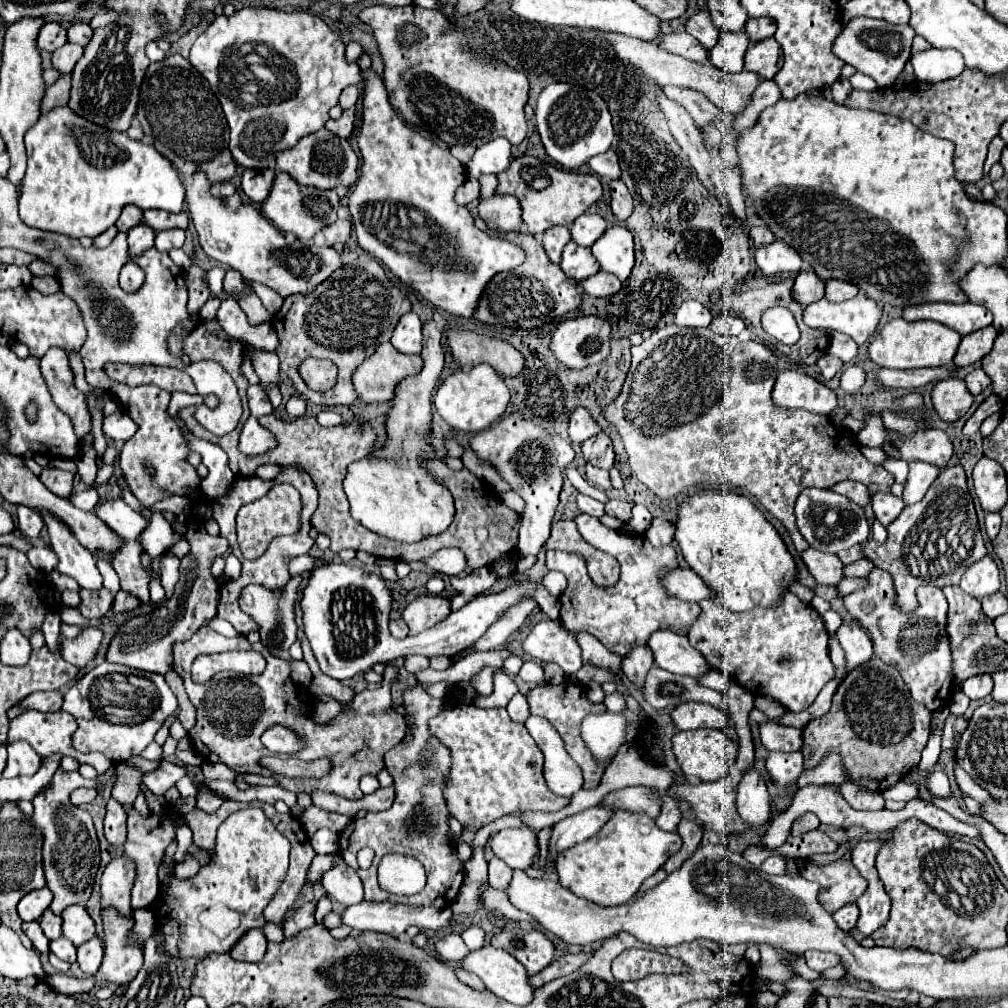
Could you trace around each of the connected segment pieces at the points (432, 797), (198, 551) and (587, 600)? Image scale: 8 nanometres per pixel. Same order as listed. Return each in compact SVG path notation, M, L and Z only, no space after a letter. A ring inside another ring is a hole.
M416 685L404 693L404 707L408 715L414 715L414 725L412 725L412 731L406 733L406 741L402 741L402 745L398 743L392 751L388 751L384 759L386 769L394 777L396 801L386 811L366 813L366 817L354 819L348 825L348 829L340 835L340 847L344 849L344 851L340 849L340 855L360 875L364 883L364 891L366 891L364 893L366 901L396 901L402 905L448 907L454 901L464 881L464 867L458 861L456 849L450 847L450 839L448 839L448 829L450 829L448 817L450 815L448 815L448 809L442 797L442 791L448 779L448 771L450 771L450 751L440 741L434 741L434 737L430 737L428 727L426 727L426 721L436 717L442 705L446 705L446 699L432 699L422 689L422 685ZM362 847L370 847L376 853L370 869L360 869L356 865L356 855L358 855L356 851L360 851ZM386 853L400 853L400 855L416 857L426 869L426 875L428 875L426 887L408 899L394 899L388 891L380 889L377 868L380 859Z
M194 523L186 531L186 539L190 543L190 553L182 557L180 581L174 587L174 595L152 613L134 615L126 623L122 623L108 645L106 661L166 675L172 669L172 645L176 641L188 641L192 633L196 633L208 619L216 615L220 593L218 581L210 573L210 567L218 555L224 555L228 551L228 541L222 537L210 537L202 523Z
M578 515L574 521L586 542L598 549L609 549L609 554L616 557L620 565L620 579L614 587L600 589L590 581L586 563L580 555L568 551L546 551L546 569L560 571L568 579L568 587L560 597L560 619L564 627L570 631L586 631L600 643L618 643L606 647L620 656L626 655L630 647L646 645L648 637L658 629L670 629L674 633L686 635L690 625L700 615L700 605L670 597L660 583L660 573L678 565L674 547L654 547L644 535L638 537L604 527L596 517Z

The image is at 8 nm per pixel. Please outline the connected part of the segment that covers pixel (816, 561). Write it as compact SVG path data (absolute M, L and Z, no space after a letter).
M808 547L806 551L800 553L800 557L802 557L802 561L806 563L810 575L812 575L818 583L832 585L832 587L836 587L836 585L840 583L844 565L842 565L842 561L840 561L836 555L832 555L832 553L822 553L822 551L818 551L818 549Z

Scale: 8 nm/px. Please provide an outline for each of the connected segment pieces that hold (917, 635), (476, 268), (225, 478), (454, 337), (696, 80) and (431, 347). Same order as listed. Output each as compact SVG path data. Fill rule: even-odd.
M872 569L866 579L868 587L844 597L848 613L854 615L860 621L860 625L868 631L874 643L876 657L894 665L900 671L912 697L918 703L926 705L930 711L938 711L940 707L950 703L948 699L952 697L950 695L952 657L950 657L950 643L946 637L948 605L942 589L938 589L936 585L922 585L916 591L920 607L916 615L912 615L914 619L892 619L892 615L888 615L888 605L892 605L892 579L882 569Z
M372 69L362 71L362 79L366 81L366 85L364 85L364 111L362 111L364 117L362 117L360 133L356 137L358 149L360 149L360 157L362 157L362 165L360 165L360 177L354 183L354 189L350 191L350 195L348 195L348 209L350 209L352 221L354 221L354 231L356 231L358 243L360 243L360 247L364 251L368 251L370 255L374 255L382 265L386 265L394 275L398 275L402 283L410 285L412 289L418 289L424 299L428 299L430 303L434 303L436 307L448 311L454 317L470 319L470 317L474 317L474 311L478 307L478 301L482 297L482 291L490 283L490 279L496 273L510 271L510 269L522 265L526 261L526 253L522 251L522 247L518 247L512 241L506 241L502 237L490 237L488 233L476 229L472 213L466 207L456 205L456 201L454 201L456 187L466 181L466 167L456 157L452 157L452 153L448 151L446 145L420 135L408 123L404 123L402 117L398 117L398 113L388 103L388 95L386 95L386 89L384 89L382 81L378 79L378 75ZM376 201L390 201L390 203L412 205L418 211L424 211L424 215L428 215L430 219L434 219L438 225L442 225L442 229L448 235L448 245L444 247L444 251L450 257L458 259L458 267L452 267L450 263L438 263L438 267L432 267L432 265L424 263L426 257L398 253L394 247L388 247L378 237L374 237L372 233L362 227L362 207L368 205L368 203L376 203Z
M190 431L186 433L186 445L190 445L190 451L200 453L202 463L208 467L208 475L202 479L202 493L206 497L220 497L228 491L230 483L234 481L234 473L228 467L228 457L222 451L220 445L214 445L206 439L194 437Z
M450 331L448 333L448 345L452 347L452 355L454 359L462 365L462 367L474 367L480 363L488 363L500 377L520 377L524 371L524 357L520 351L516 351L510 343L502 341L502 339L494 339L494 337L486 337L486 335L478 335L474 331Z
M590 31L590 33L608 39L622 61L638 67L646 77L654 79L658 85L662 85L662 87L664 85L678 85L678 87L694 89L694 91L702 93L704 97L708 97L718 109L728 111L728 113L742 113L744 105L750 103L750 97L752 97L754 89L760 83L760 77L750 73L750 71L722 73L720 69L714 69L712 65L700 65L700 63L688 61L684 57L666 53L664 49L656 47L654 43L646 43L646 41L640 41L640 39L634 39L634 37L626 37L626 35L616 35L616 33L598 33L598 31Z
M426 321L424 323L424 351L422 351L424 369L414 377L406 377L402 381L402 385L398 385L398 391L392 399L394 405L390 407L388 421L386 421L388 435L390 435L388 445L384 449L378 449L372 457L352 463L348 467L348 475L344 479L344 491L350 501L350 515L366 529L370 529L378 535L396 539L396 541L404 541L404 543L416 543L428 535L438 535L438 533L446 531L454 517L454 501L452 501L448 489L444 485L438 485L434 481L434 477L430 473L426 473L426 469L418 463L418 461L422 461L422 457L428 457L434 453L434 449L424 443L424 435L430 431L432 391L436 389L436 381L438 381L442 365L444 365L444 353L442 353L440 339L442 339L442 333L436 327L436 323Z

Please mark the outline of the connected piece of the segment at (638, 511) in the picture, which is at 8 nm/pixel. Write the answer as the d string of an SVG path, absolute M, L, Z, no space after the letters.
M635 504L632 508L632 517L629 524L636 532L645 533L651 524L652 515L642 504Z

